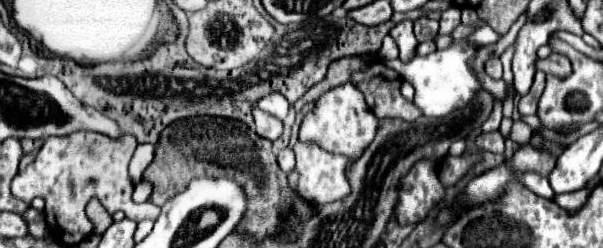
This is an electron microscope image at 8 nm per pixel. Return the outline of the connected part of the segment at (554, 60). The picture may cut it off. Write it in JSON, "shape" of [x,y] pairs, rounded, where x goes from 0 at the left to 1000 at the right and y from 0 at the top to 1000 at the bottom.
{"shape":[[[915,214],[909,238],[892,238],[889,270],[902,294],[915,294],[922,310],[939,310],[945,294],[945,246],[935,222]]]}

